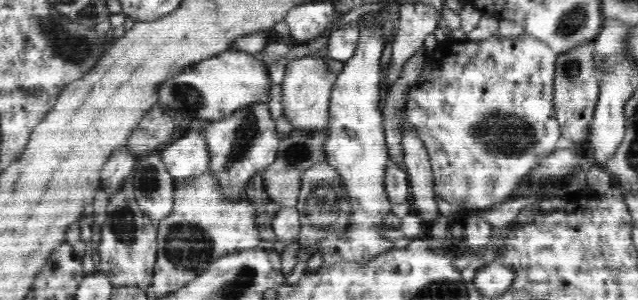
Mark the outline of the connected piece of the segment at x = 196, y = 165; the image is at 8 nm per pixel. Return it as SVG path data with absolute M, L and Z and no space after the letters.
M201 132L175 138L160 155L174 180L189 180L209 171L209 151Z

